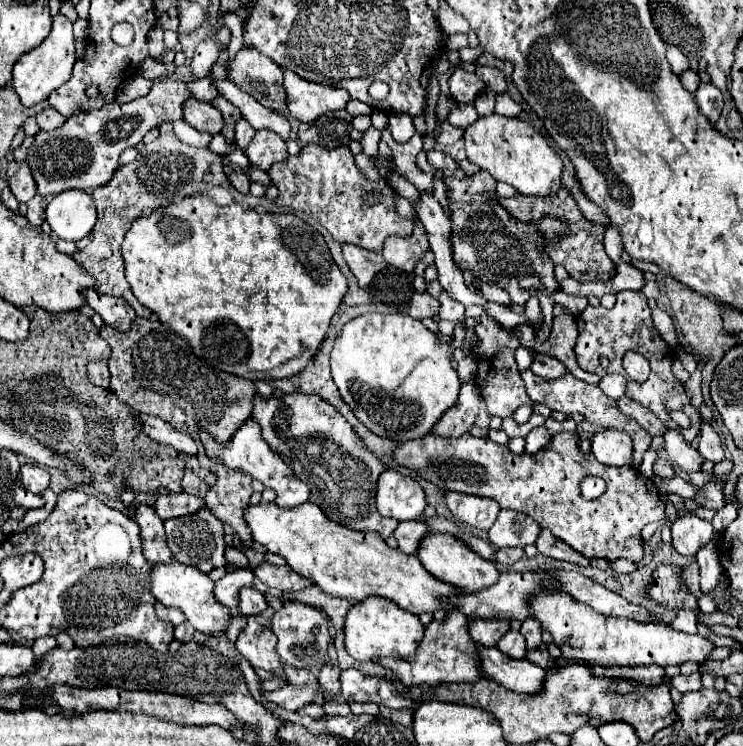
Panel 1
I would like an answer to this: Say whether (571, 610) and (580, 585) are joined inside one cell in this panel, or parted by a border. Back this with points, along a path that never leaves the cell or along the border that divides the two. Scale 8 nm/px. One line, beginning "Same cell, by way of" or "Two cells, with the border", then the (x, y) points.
Two cells, with the border (563, 593), (568, 594), (574, 600), (588, 605), (591, 609), (601, 613), (601, 615), (635, 619), (635, 621), (640, 622), (652, 622)

